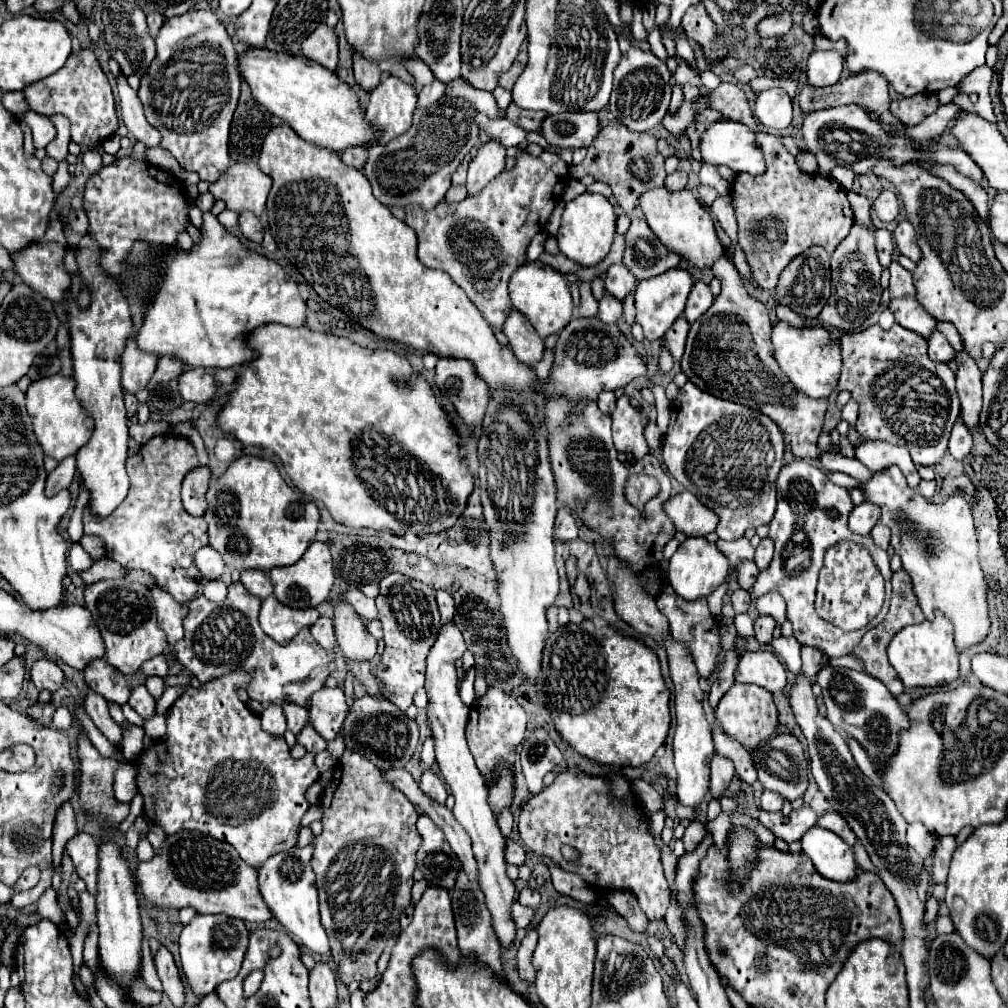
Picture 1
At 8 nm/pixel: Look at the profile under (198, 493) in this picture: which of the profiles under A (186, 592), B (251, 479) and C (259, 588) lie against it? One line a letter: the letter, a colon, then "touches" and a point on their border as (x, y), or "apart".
A: touches (180, 495)
B: touches (205, 497)
C: apart

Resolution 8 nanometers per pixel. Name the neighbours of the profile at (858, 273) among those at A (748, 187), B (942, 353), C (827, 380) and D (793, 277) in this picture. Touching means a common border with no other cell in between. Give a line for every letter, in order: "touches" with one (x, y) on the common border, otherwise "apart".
A: touches (845, 237)
B: apart
C: touches (821, 323)
D: touches (831, 284)

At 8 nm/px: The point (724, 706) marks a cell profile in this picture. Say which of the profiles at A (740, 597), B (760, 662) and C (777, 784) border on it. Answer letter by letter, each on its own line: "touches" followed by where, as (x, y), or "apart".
A: apart
B: touches (756, 685)
C: touches (762, 740)

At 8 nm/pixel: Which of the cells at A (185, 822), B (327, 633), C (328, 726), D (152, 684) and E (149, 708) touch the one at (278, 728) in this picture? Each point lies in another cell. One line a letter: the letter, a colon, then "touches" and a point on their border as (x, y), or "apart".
A: touches (265, 730)
B: apart
C: apart
D: apart
E: apart

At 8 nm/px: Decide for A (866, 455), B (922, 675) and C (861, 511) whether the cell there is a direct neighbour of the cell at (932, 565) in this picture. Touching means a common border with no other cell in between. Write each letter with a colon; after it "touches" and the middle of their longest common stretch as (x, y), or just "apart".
A: touches (900, 471)
B: touches (951, 622)
C: touches (875, 504)

